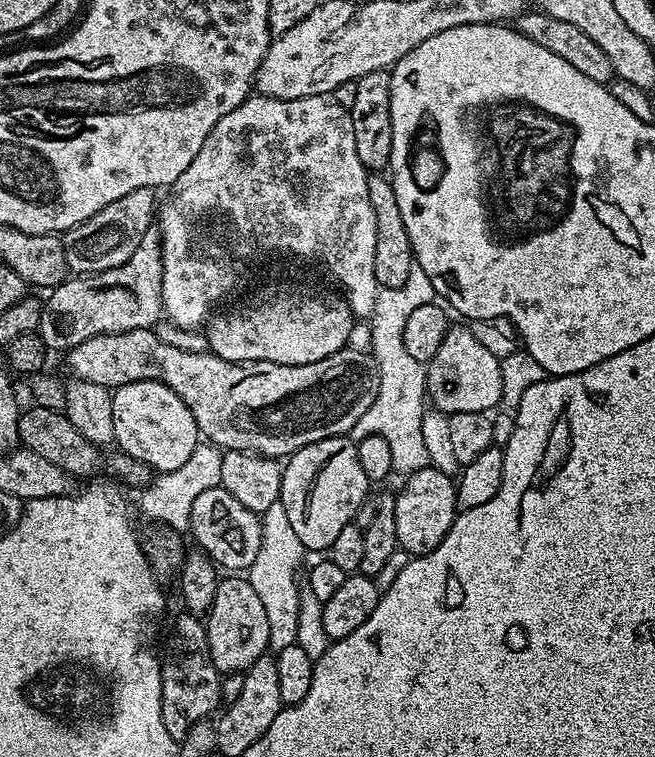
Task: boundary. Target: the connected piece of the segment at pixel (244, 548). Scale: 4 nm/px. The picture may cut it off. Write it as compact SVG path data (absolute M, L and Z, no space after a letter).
M210 486L198 494L187 525L195 538L197 547L207 551L215 563L228 572L244 572L253 564L261 540L261 517L236 500L221 486Z

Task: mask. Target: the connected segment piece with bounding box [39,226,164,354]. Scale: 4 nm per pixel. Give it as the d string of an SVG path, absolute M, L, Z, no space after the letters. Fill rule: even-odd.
M149 226L146 234L142 234L142 242L138 242L138 250L126 258L122 266L114 266L105 272L92 275L76 274L64 283L51 289L47 293L48 300L43 301L42 322L40 323L39 336L44 340L48 350L67 353L69 348L78 346L78 342L86 342L86 338L98 334L118 334L139 328L152 328L159 325L162 320L164 303L162 302L162 246L160 245L160 229Z

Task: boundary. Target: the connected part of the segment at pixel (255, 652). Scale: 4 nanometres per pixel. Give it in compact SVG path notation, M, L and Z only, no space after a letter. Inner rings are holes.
M228 574L220 580L214 594L212 608L206 614L210 658L222 674L245 672L253 662L269 651L270 624L265 607L248 578L240 574Z

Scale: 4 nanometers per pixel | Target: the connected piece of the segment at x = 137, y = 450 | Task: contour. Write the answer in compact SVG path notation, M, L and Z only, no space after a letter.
M143 380L127 384L112 392L114 406L115 447L138 462L146 462L157 473L173 472L194 454L198 433L194 414L170 386L160 380Z

